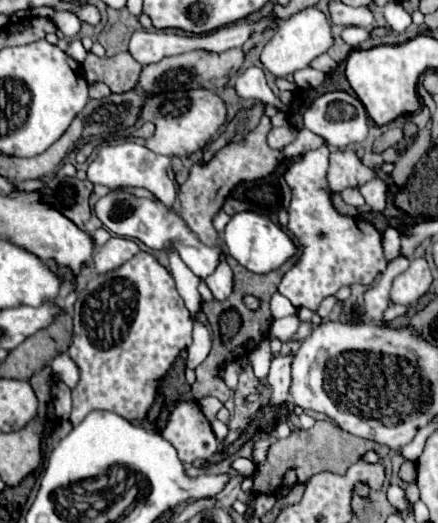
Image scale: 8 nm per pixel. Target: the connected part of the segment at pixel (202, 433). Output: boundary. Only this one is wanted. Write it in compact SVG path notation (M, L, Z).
M198 402L178 404L170 416L168 426L162 430L162 436L172 442L182 462L192 464L198 458L214 456L218 450L218 440Z

